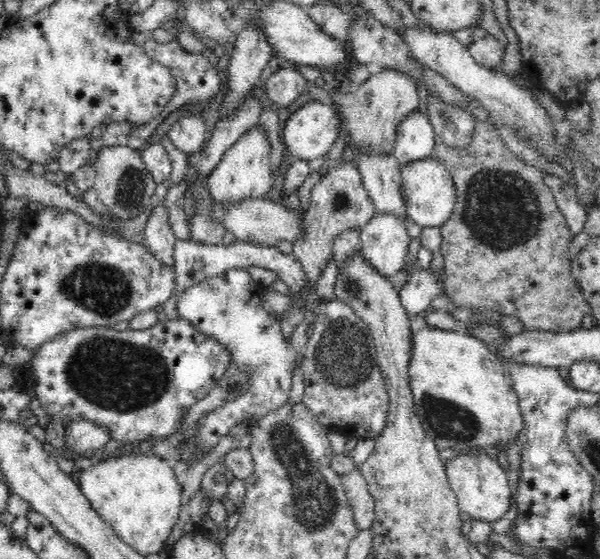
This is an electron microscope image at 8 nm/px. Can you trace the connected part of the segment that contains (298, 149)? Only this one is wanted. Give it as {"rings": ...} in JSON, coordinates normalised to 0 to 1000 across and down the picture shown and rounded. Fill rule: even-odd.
{"rings":[[[515,182],[488,199],[472,227],[478,274],[523,290],[552,270],[565,242],[565,211],[552,190]]]}

